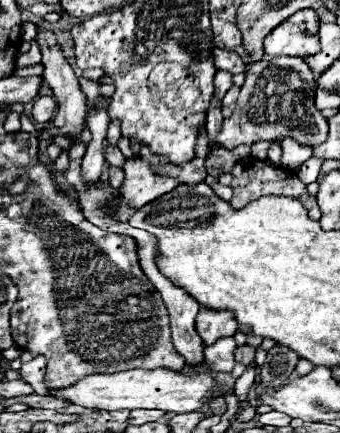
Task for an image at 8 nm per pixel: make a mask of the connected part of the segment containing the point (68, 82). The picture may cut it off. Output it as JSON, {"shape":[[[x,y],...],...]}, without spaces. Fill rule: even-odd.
{"shape":[[[37,26],[37,36],[35,36],[39,48],[41,48],[41,54],[43,54],[43,66],[45,66],[45,72],[43,72],[43,78],[45,82],[51,86],[53,90],[53,96],[59,104],[57,108],[57,114],[53,118],[53,124],[55,128],[63,130],[63,132],[69,132],[73,138],[79,138],[79,132],[81,128],[85,126],[85,116],[87,116],[87,106],[85,106],[85,96],[79,88],[79,78],[75,76],[69,60],[63,56],[63,50],[61,50],[61,44],[57,42],[57,36],[49,30],[49,28],[43,28],[43,26]]]}

